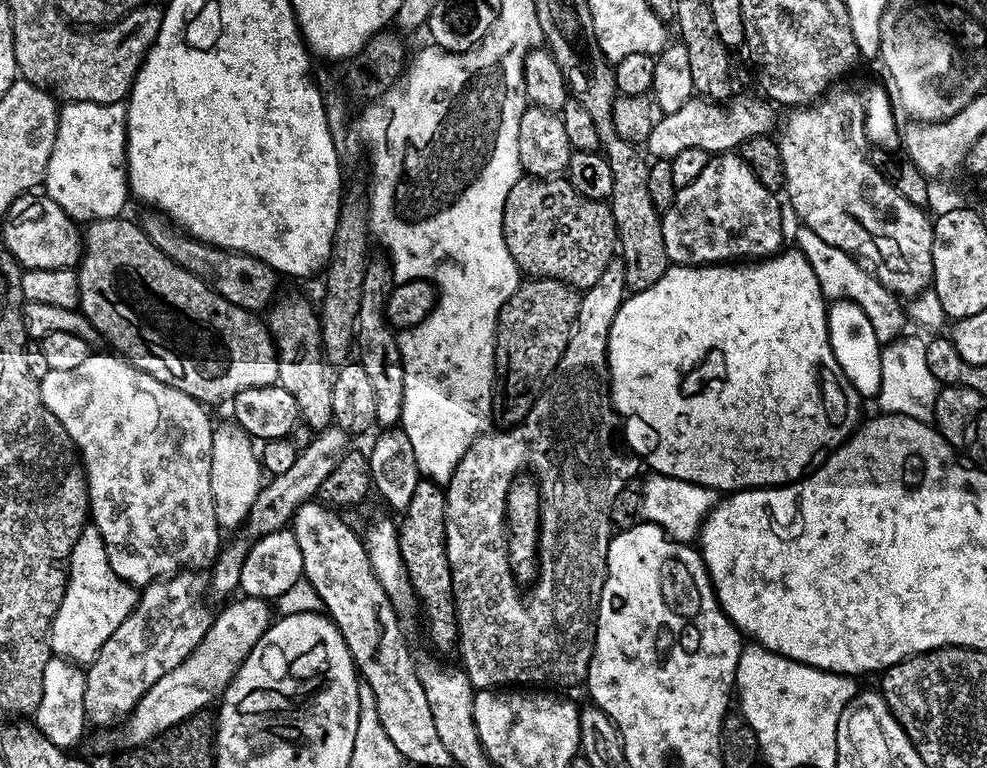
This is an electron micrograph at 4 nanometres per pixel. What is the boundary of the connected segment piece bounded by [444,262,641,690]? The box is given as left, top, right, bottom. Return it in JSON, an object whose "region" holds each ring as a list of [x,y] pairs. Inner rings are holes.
{"region":[[[613,262],[613,263],[611,263],[611,264],[609,264],[609,266],[608,266],[608,268],[607,268],[607,270],[606,270],[606,271],[604,271],[604,273],[603,273],[603,274],[602,274],[602,278],[598,278],[598,282],[594,282],[594,286],[590,286],[590,287],[589,287],[589,288],[588,288],[588,289],[587,289],[587,290],[586,290],[586,291],[585,291],[585,292],[584,292],[584,293],[583,293],[583,295],[581,295],[581,298],[580,298],[580,305],[579,305],[579,306],[578,306],[578,314],[577,314],[577,315],[576,315],[576,321],[575,321],[575,322],[574,322],[574,326],[573,326],[573,327],[572,327],[572,337],[571,337],[571,338],[570,338],[570,339],[569,339],[569,340],[568,340],[568,345],[567,345],[567,346],[566,346],[566,350],[565,350],[565,351],[564,351],[564,353],[563,353],[563,354],[562,354],[562,358],[561,358],[561,359],[560,359],[560,361],[559,361],[559,362],[558,362],[558,366],[557,366],[557,367],[556,367],[556,369],[554,369],[554,370],[553,370],[553,372],[552,372],[552,379],[551,379],[551,380],[549,380],[549,381],[548,381],[548,383],[547,383],[547,384],[545,384],[545,385],[544,385],[544,391],[543,391],[543,392],[541,392],[541,394],[540,394],[540,396],[539,396],[539,398],[537,398],[537,399],[536,399],[536,401],[535,401],[535,402],[534,402],[534,406],[533,406],[533,407],[532,407],[532,409],[531,409],[531,410],[530,410],[530,414],[526,414],[526,418],[525,418],[525,419],[524,419],[524,420],[523,420],[523,421],[522,421],[522,423],[521,423],[521,424],[516,424],[516,425],[515,425],[515,426],[514,426],[514,427],[512,427],[512,428],[506,428],[506,429],[503,429],[503,430],[492,430],[492,431],[489,431],[489,432],[488,432],[488,433],[487,433],[487,434],[485,434],[485,435],[483,435],[483,436],[479,436],[479,438],[477,438],[477,440],[475,440],[475,441],[474,441],[474,442],[473,442],[473,443],[472,443],[472,445],[471,445],[471,446],[470,446],[470,450],[468,450],[468,451],[467,451],[467,452],[466,452],[466,454],[465,454],[465,455],[464,455],[464,457],[463,457],[463,458],[462,458],[462,462],[458,462],[458,466],[457,466],[457,467],[456,467],[456,469],[455,469],[455,470],[454,470],[454,474],[453,474],[453,475],[452,475],[452,477],[451,477],[451,478],[450,478],[450,482],[449,482],[449,483],[448,483],[448,485],[447,485],[447,486],[446,486],[446,491],[445,491],[445,493],[444,493],[444,497],[445,497],[445,498],[446,498],[446,518],[445,518],[445,519],[444,519],[444,529],[445,529],[445,530],[446,530],[446,554],[447,554],[447,555],[448,555],[448,565],[449,565],[449,566],[450,566],[450,574],[451,574],[451,575],[452,575],[452,600],[453,600],[453,602],[454,602],[454,603],[456,603],[456,635],[457,635],[457,637],[458,637],[458,653],[459,653],[459,652],[460,652],[460,660],[461,660],[461,662],[460,662],[460,661],[459,661],[459,663],[460,663],[460,664],[461,664],[461,665],[462,665],[462,671],[464,671],[464,672],[465,672],[465,674],[466,674],[466,675],[468,675],[468,680],[469,680],[469,682],[471,682],[471,684],[472,684],[472,687],[473,687],[473,689],[476,689],[476,690],[479,690],[479,689],[482,689],[482,688],[494,688],[494,689],[497,689],[497,690],[500,690],[500,689],[503,689],[503,688],[504,688],[504,687],[505,687],[505,686],[547,686],[547,687],[548,687],[548,688],[549,688],[549,689],[552,689],[552,690],[568,690],[568,689],[564,689],[564,688],[572,688],[572,687],[574,687],[574,686],[575,686],[575,684],[580,684],[580,685],[583,685],[583,684],[584,684],[584,683],[585,683],[585,681],[587,681],[587,679],[588,679],[588,667],[589,667],[589,666],[590,666],[590,662],[591,662],[591,661],[592,661],[592,651],[593,651],[593,650],[594,650],[594,646],[595,646],[595,645],[596,645],[596,611],[597,611],[597,610],[598,610],[598,606],[599,606],[599,605],[600,605],[600,599],[601,599],[601,598],[602,598],[602,586],[603,586],[603,585],[604,585],[604,583],[605,583],[605,582],[606,582],[606,570],[607,570],[607,569],[608,569],[608,543],[609,543],[609,542],[611,542],[611,541],[612,541],[612,538],[613,538],[613,535],[614,535],[614,527],[613,527],[613,524],[612,524],[612,518],[611,518],[611,508],[612,508],[612,507],[613,507],[613,506],[614,506],[614,502],[615,502],[615,500],[616,500],[616,499],[618,499],[618,498],[619,498],[619,491],[620,491],[620,490],[622,490],[622,489],[623,489],[623,488],[627,488],[627,487],[628,487],[628,485],[629,485],[629,484],[631,484],[631,483],[632,483],[632,482],[633,482],[633,481],[635,481],[635,480],[636,480],[636,479],[637,479],[637,476],[638,476],[638,475],[636,475],[636,471],[638,471],[638,470],[639,470],[639,468],[640,468],[640,464],[641,464],[641,461],[640,461],[640,460],[639,460],[639,459],[637,459],[637,457],[636,457],[636,456],[635,456],[635,455],[633,455],[633,453],[632,453],[632,452],[631,452],[631,451],[629,451],[629,449],[628,449],[628,448],[627,448],[627,447],[626,447],[626,444],[625,444],[625,441],[624,441],[624,440],[623,440],[623,439],[622,439],[622,436],[621,436],[621,433],[620,433],[620,436],[619,436],[619,434],[618,434],[618,433],[616,433],[616,420],[617,420],[617,421],[618,421],[618,413],[617,413],[617,410],[616,410],[616,407],[615,407],[615,406],[614,406],[614,405],[613,405],[613,404],[612,404],[612,394],[611,394],[611,391],[610,391],[610,381],[609,381],[609,379],[608,379],[608,335],[609,335],[609,334],[610,334],[610,326],[611,326],[611,325],[612,325],[612,323],[613,323],[613,322],[614,322],[614,318],[615,318],[615,317],[616,317],[616,315],[617,315],[617,314],[618,314],[618,310],[619,310],[619,309],[620,309],[620,308],[621,308],[621,306],[622,306],[622,305],[624,305],[624,302],[625,302],[625,299],[626,299],[626,285],[625,285],[625,282],[624,282],[624,265],[623,265],[623,263],[620,263],[620,262]],[[528,467],[532,467],[532,468],[533,468],[533,470],[534,470],[534,471],[536,471],[536,473],[534,473],[534,479],[535,479],[535,481],[536,481],[536,483],[537,483],[537,484],[539,484],[539,485],[540,485],[540,546],[539,546],[539,549],[538,549],[538,571],[537,571],[537,574],[536,574],[536,578],[535,578],[535,581],[534,581],[534,583],[533,583],[533,584],[532,584],[532,585],[531,585],[531,588],[532,588],[532,587],[533,587],[533,588],[532,588],[532,593],[530,593],[530,594],[529,594],[529,596],[524,596],[524,597],[520,597],[520,588],[521,588],[521,585],[520,585],[520,584],[519,584],[519,583],[518,583],[518,581],[517,581],[517,579],[516,579],[516,577],[515,577],[515,576],[513,576],[513,574],[512,574],[512,567],[511,567],[511,566],[510,566],[510,562],[509,562],[509,561],[508,561],[508,534],[507,534],[507,531],[506,531],[506,517],[507,517],[507,514],[508,514],[508,511],[507,511],[507,510],[506,510],[506,502],[507,502],[507,501],[508,501],[508,491],[509,491],[509,490],[510,490],[510,488],[511,488],[511,486],[512,486],[512,483],[514,483],[514,482],[515,482],[515,480],[516,480],[516,479],[518,479],[518,477],[519,477],[519,476],[520,476],[520,475],[521,475],[521,473],[523,473],[523,472],[520,472],[520,471],[522,471],[522,470],[523,470],[523,468],[528,468]]]}

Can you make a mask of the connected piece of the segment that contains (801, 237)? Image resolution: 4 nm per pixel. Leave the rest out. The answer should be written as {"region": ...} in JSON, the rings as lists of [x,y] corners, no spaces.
{"region":[[[803,226],[797,227],[797,229],[795,247],[804,255],[806,262],[810,262],[814,275],[818,278],[818,286],[829,301],[848,300],[852,304],[857,304],[862,313],[866,314],[870,320],[874,334],[877,335],[877,340],[882,346],[890,343],[905,331],[906,308],[905,305],[904,308],[900,305],[903,303],[895,292],[882,286],[882,282],[872,275],[865,265],[845,254],[838,246],[818,238],[818,234],[814,234],[814,230]]]}

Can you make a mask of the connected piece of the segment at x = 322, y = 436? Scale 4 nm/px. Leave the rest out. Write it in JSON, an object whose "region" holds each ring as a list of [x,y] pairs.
{"region":[[[335,426],[324,428],[311,438],[313,440],[305,448],[303,445],[297,451],[294,466],[290,466],[290,470],[286,470],[286,474],[271,477],[260,489],[257,500],[242,525],[242,532],[249,536],[249,541],[261,540],[271,532],[285,531],[298,506],[313,499],[319,493],[322,482],[326,482],[326,478],[330,478],[330,474],[334,474],[334,466],[338,466],[338,462],[342,462],[344,453],[350,448],[348,433]]]}

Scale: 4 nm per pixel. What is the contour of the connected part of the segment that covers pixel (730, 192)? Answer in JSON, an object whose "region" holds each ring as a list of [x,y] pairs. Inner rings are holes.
{"region":[[[716,154],[709,159],[706,170],[702,170],[702,174],[698,174],[698,178],[694,178],[694,182],[690,182],[690,186],[682,186],[676,190],[674,198],[674,206],[670,206],[670,210],[663,212],[660,218],[662,226],[662,242],[666,242],[666,254],[669,261],[673,265],[685,264],[691,268],[699,268],[706,264],[726,264],[729,262],[759,262],[767,257],[775,256],[777,252],[785,247],[784,244],[784,216],[780,213],[780,204],[777,197],[762,186],[762,182],[755,177],[754,170],[746,164],[739,154]]]}

